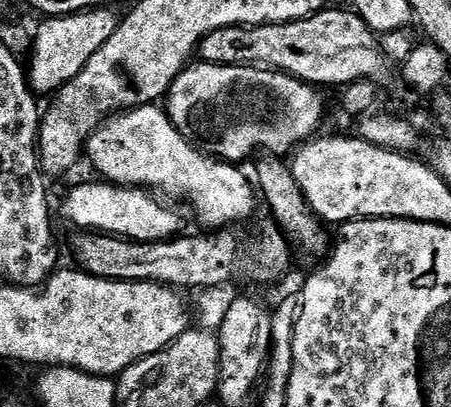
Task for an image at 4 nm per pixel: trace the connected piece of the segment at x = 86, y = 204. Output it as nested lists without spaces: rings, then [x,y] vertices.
[[[96,180],[86,186],[77,186],[65,198],[61,210],[73,226],[82,226],[85,232],[116,234],[134,242],[164,242],[178,233],[181,222],[173,210],[168,210],[148,189],[135,186],[114,186],[111,182]]]

